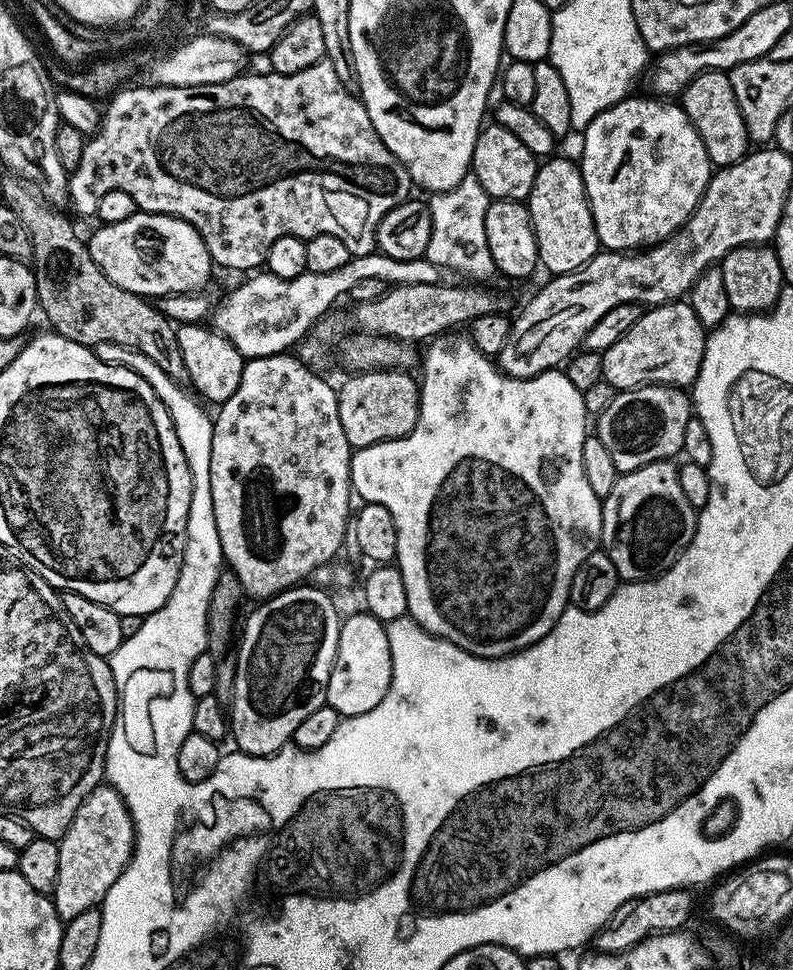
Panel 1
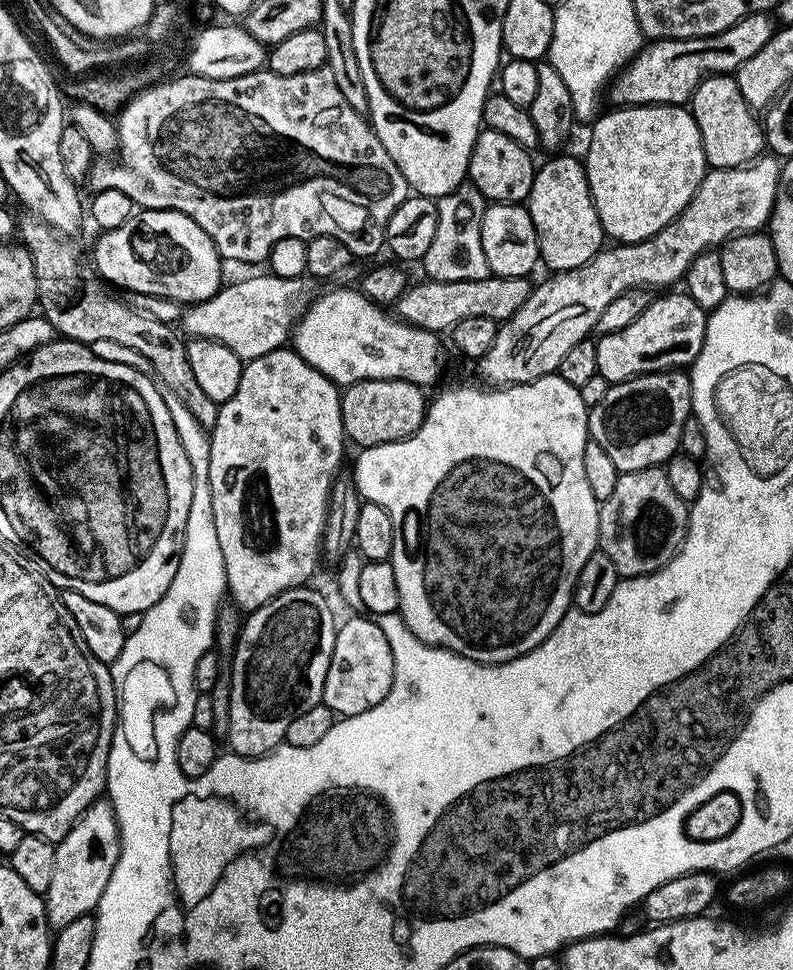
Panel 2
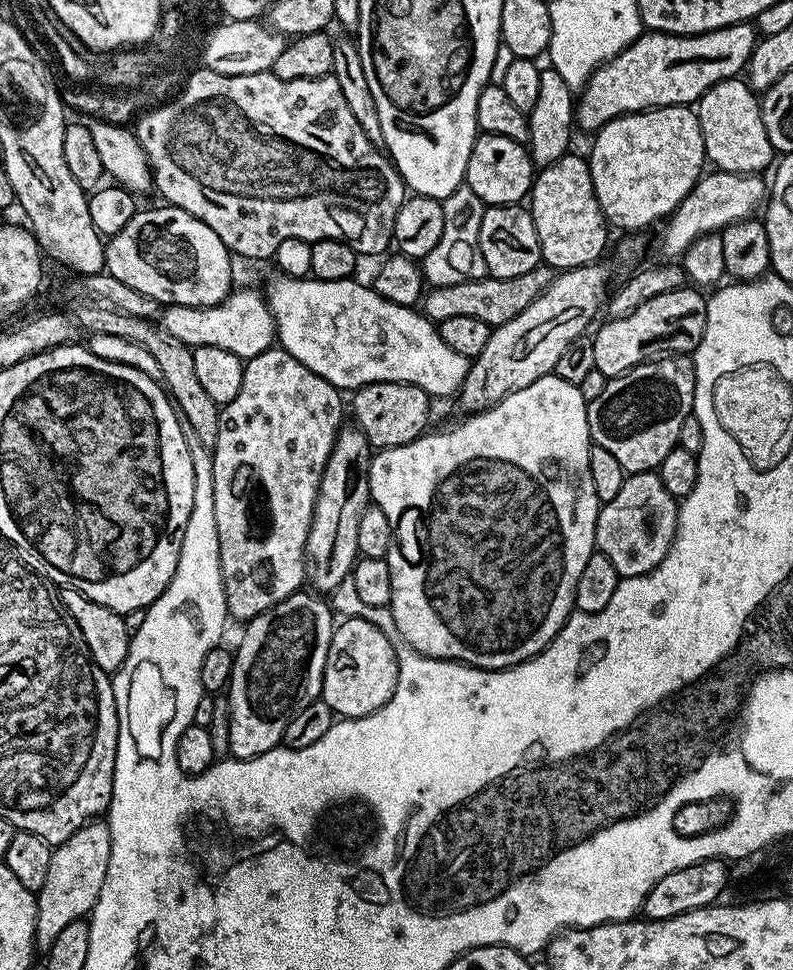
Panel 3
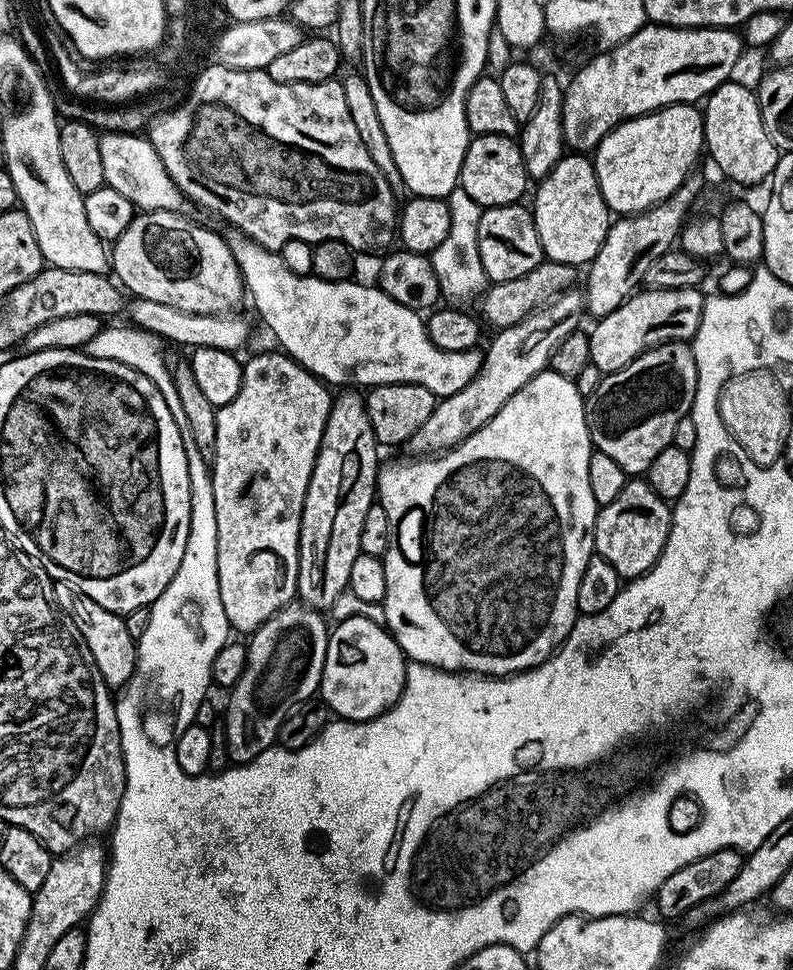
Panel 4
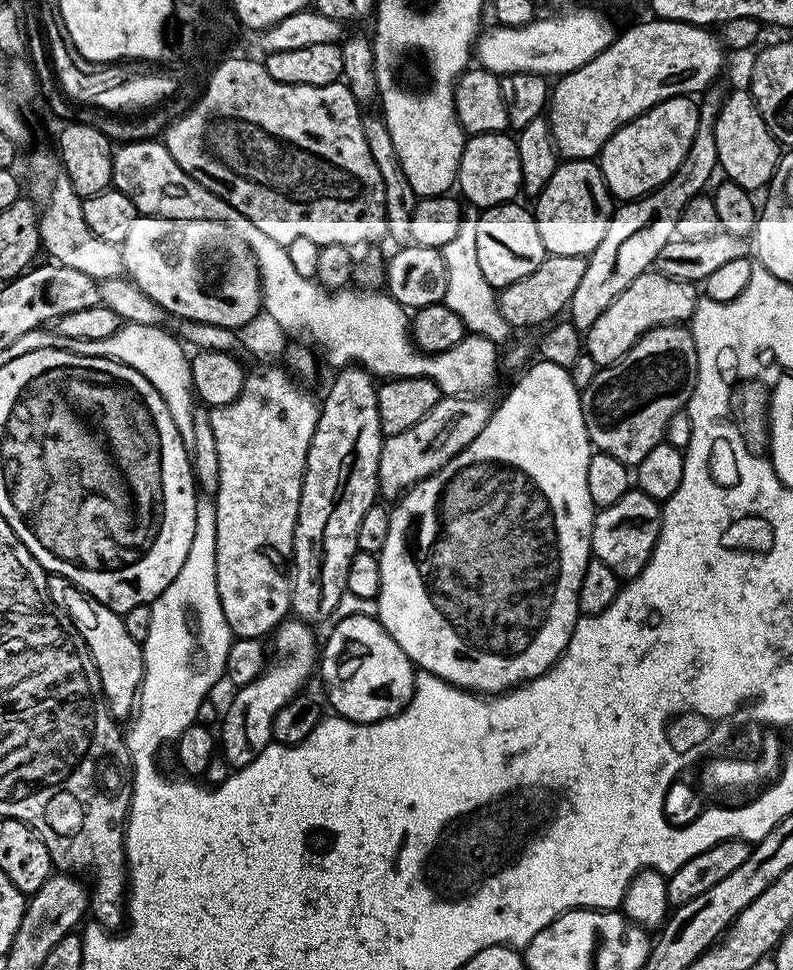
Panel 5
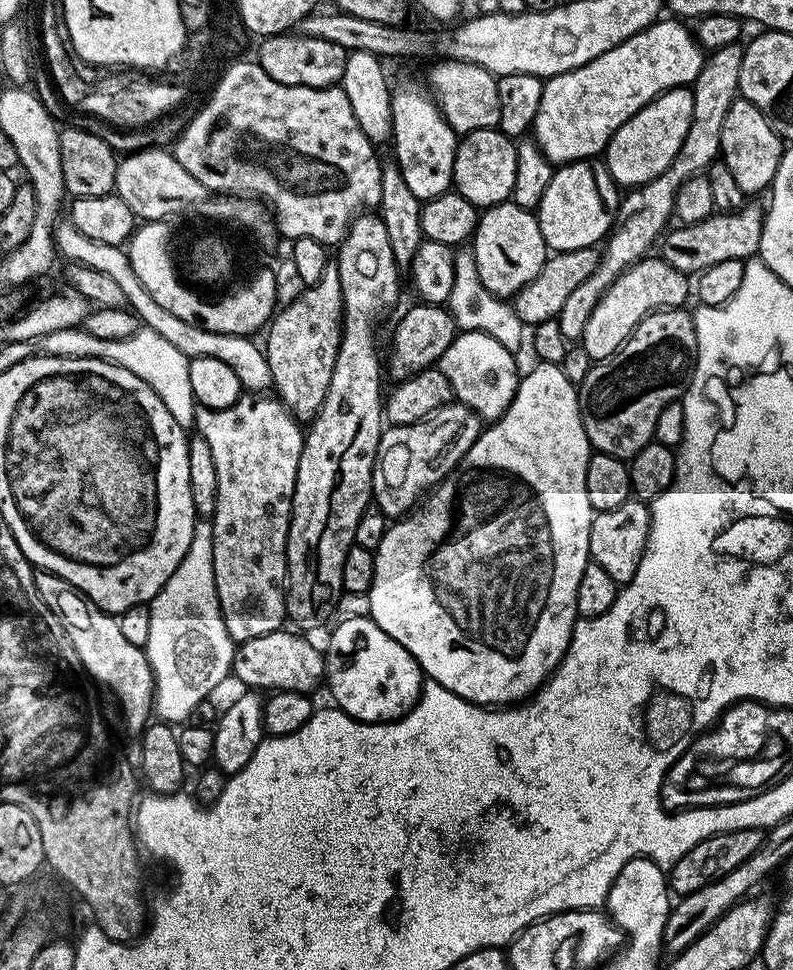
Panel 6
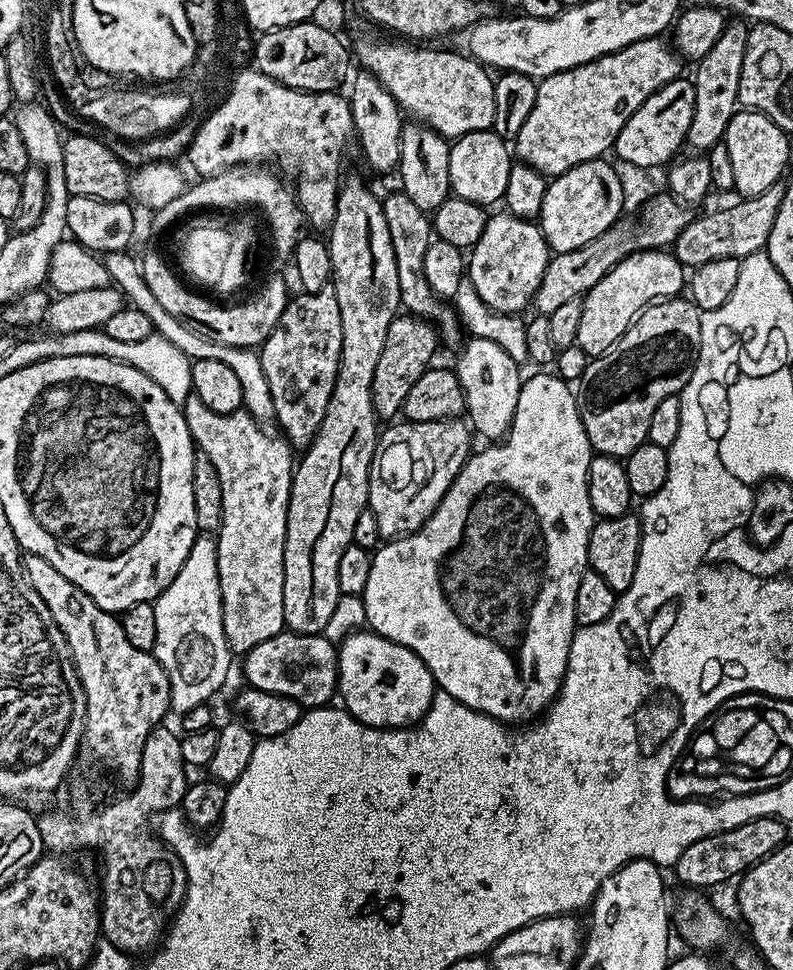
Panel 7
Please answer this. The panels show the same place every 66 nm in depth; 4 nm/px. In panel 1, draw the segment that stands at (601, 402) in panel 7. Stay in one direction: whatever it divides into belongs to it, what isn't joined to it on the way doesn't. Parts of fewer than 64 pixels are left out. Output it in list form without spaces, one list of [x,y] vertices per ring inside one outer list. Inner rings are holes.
[[[644,384],[641,388],[626,388],[616,396],[594,420],[594,435],[606,445],[610,458],[614,458],[617,473],[633,472],[655,460],[672,460],[682,452],[682,438],[686,434],[686,422],[694,419],[694,405],[689,393],[670,384]]]

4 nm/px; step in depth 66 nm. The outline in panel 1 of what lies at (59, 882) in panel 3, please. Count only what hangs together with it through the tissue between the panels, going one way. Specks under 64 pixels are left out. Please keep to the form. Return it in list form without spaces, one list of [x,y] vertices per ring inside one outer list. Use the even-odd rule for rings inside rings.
[[[107,782],[90,790],[58,843],[58,882],[50,895],[60,919],[67,922],[78,918],[82,910],[90,910],[103,901],[132,856],[136,830],[122,794]]]

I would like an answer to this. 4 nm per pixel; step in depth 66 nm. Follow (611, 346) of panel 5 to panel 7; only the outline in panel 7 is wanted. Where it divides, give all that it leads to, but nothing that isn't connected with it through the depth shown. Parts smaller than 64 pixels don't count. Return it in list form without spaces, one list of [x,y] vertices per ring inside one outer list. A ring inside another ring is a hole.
[[[648,248],[645,252],[635,252],[622,262],[615,264],[611,270],[580,300],[582,319],[578,321],[578,338],[576,345],[588,357],[600,356],[636,320],[636,317],[657,300],[670,300],[679,297],[686,288],[686,269],[678,262],[671,251]]]

